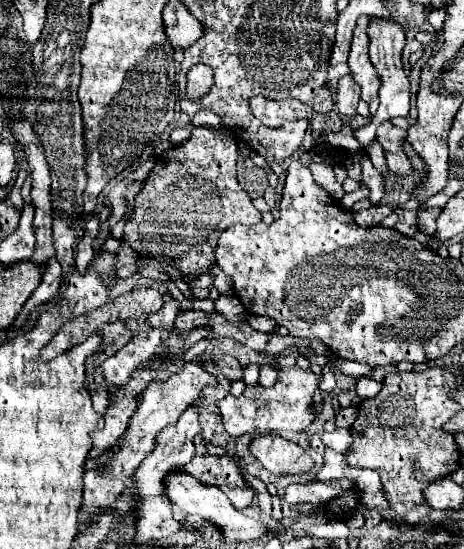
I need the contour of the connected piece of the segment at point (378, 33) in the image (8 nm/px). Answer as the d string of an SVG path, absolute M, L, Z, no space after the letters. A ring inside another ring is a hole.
M370 16L368 38L370 38L370 60L380 76L380 90L378 90L380 106L378 106L378 114L372 118L372 122L382 124L394 116L408 116L410 114L410 82L408 82L408 76L404 74L404 66L402 66L402 48L406 42L402 26L394 20L394 16L388 16L388 18Z

